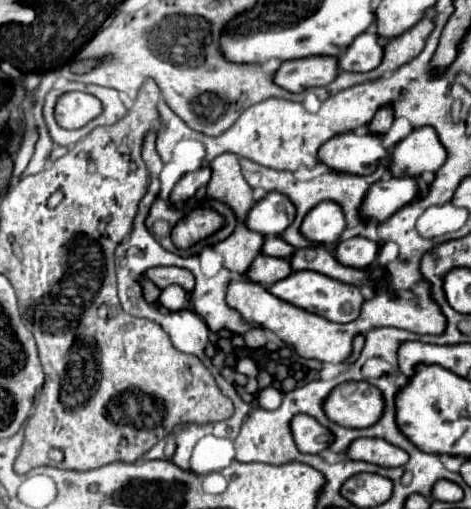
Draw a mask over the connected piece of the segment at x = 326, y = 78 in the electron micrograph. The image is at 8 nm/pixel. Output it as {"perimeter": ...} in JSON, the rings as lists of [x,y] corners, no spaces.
{"perimeter":[[[300,58],[282,62],[272,80],[274,84],[292,94],[302,94],[308,88],[330,84],[336,76],[338,76],[336,58]]]}

